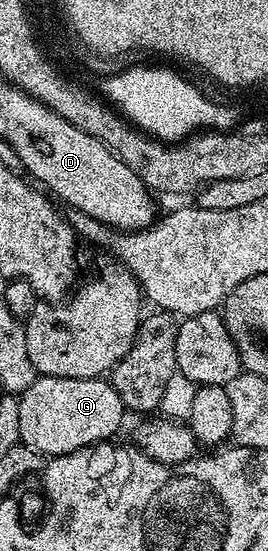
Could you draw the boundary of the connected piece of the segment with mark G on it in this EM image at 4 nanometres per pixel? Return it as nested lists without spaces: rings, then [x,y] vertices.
[[[39,376],[32,388],[18,398],[18,436],[23,446],[30,446],[44,456],[71,454],[85,446],[113,439],[122,426],[124,407],[116,388],[102,378],[48,378]]]

